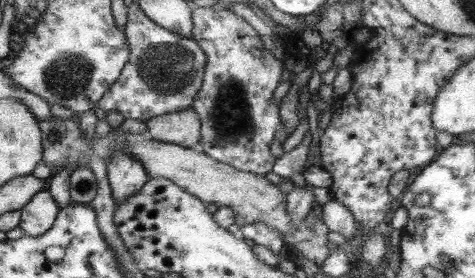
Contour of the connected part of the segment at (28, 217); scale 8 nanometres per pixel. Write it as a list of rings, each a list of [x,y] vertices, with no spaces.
[[[44,188],[35,194],[19,212],[21,213],[19,226],[23,234],[36,237],[42,236],[52,228],[60,212],[60,206],[51,191]]]

